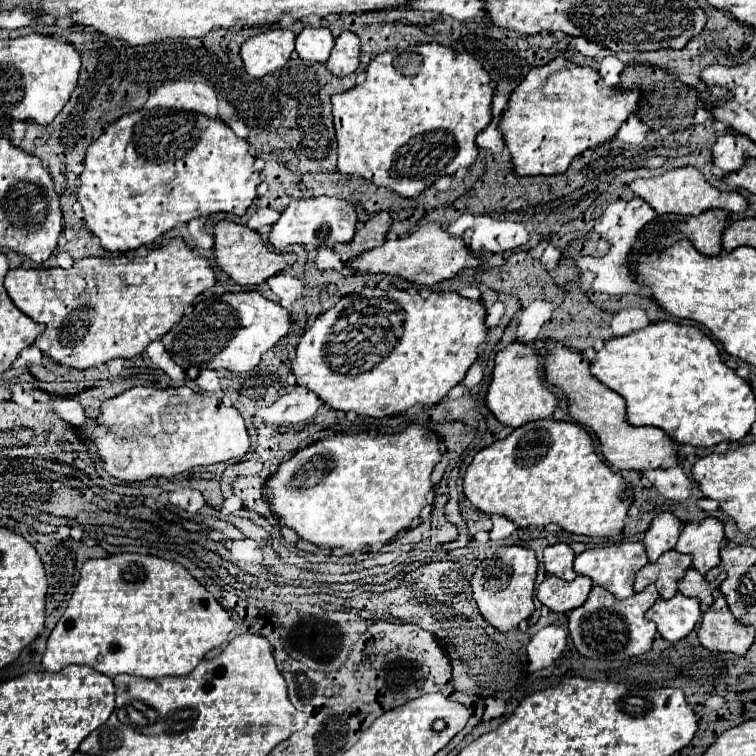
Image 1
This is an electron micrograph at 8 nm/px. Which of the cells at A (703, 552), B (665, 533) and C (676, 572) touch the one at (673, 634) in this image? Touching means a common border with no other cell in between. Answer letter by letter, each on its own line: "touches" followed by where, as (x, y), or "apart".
A: apart
B: apart
C: touches (668, 598)

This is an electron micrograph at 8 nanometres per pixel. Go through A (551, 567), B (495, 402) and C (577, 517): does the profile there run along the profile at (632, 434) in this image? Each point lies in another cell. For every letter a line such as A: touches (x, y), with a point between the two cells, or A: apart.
A: apart
B: touches (544, 380)
C: touches (596, 446)

